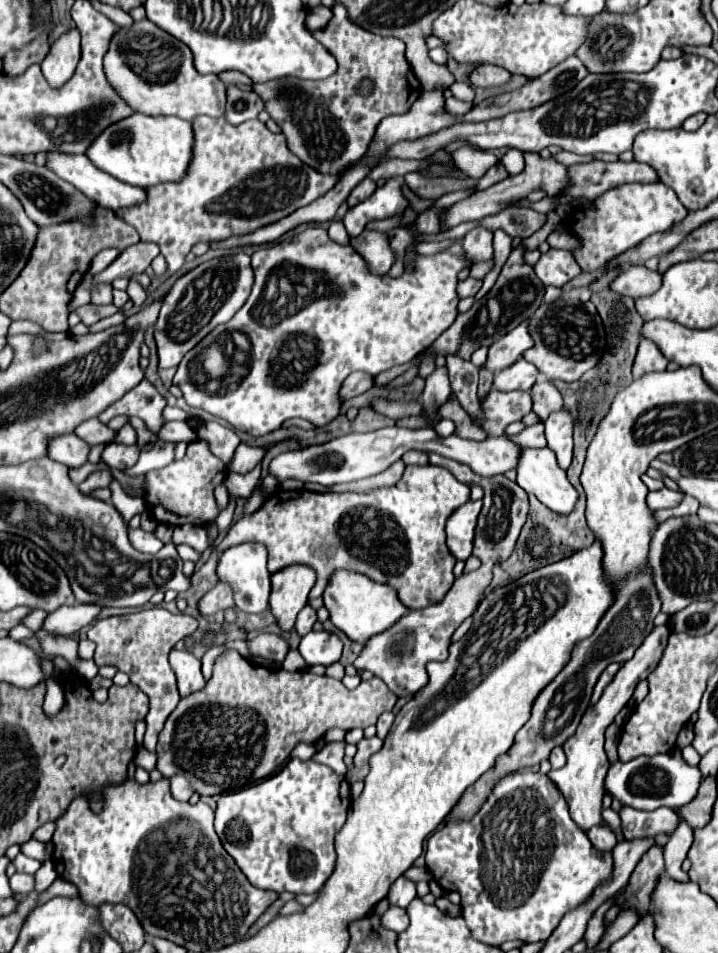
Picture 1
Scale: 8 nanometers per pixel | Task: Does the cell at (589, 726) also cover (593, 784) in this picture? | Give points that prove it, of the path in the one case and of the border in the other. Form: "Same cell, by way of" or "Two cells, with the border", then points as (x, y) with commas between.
Same cell, by way of (586, 757)

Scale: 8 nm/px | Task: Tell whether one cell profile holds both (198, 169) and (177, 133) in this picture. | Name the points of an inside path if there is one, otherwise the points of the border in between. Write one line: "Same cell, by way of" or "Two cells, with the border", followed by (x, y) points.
Two cells, with the border (161, 183), (180, 182), (183, 174), (186, 174), (187, 166), (191, 161), (192, 145), (194, 144), (194, 132), (191, 128), (191, 121)

